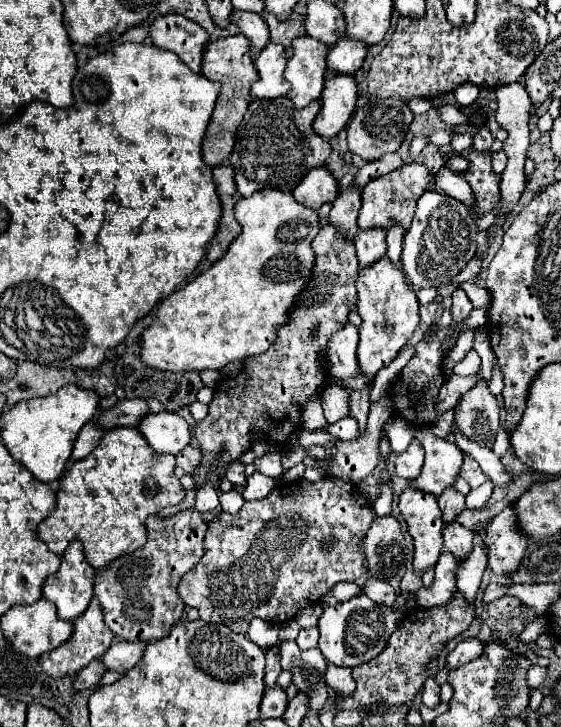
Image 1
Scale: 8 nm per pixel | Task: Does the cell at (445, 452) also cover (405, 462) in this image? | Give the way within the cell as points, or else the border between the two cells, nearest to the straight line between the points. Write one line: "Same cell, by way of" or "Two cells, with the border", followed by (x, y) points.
Two cells, with the border (410, 480), (418, 478), (425, 461), (424, 446), (421, 444), (421, 441), (415, 438)

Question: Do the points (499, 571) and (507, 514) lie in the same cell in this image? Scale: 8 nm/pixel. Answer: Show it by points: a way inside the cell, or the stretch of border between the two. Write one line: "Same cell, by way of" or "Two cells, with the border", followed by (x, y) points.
Same cell, by way of (509, 557), (506, 553)

